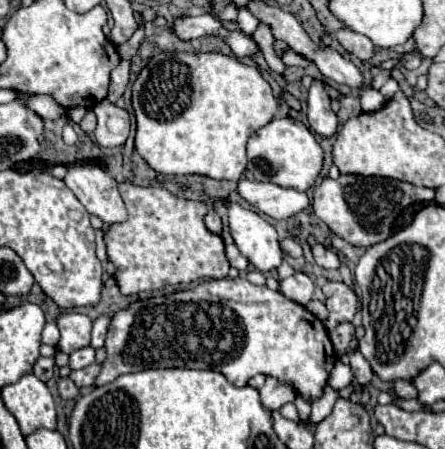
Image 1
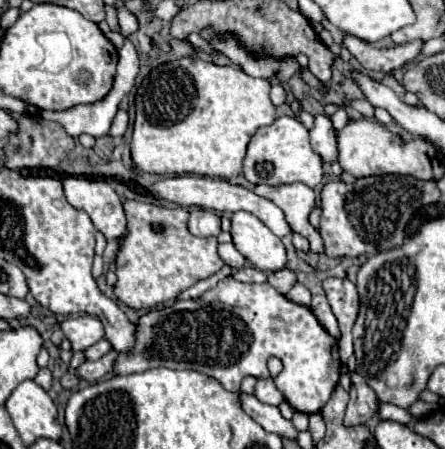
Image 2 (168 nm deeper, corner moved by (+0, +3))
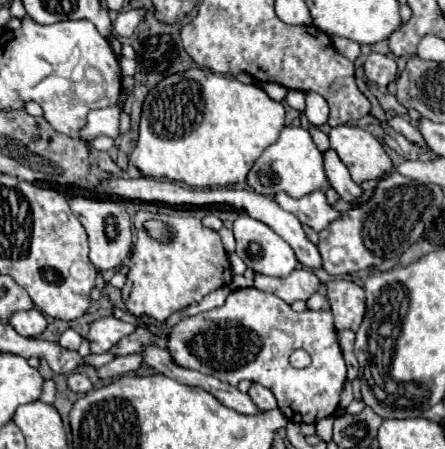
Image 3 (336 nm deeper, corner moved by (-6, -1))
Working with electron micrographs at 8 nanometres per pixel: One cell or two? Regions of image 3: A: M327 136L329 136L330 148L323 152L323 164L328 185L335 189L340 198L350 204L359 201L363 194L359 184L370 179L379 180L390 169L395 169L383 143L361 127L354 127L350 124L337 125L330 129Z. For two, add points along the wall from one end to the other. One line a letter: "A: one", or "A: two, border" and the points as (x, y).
A: two, border (330, 148), (337, 154), (351, 178), (358, 184)

